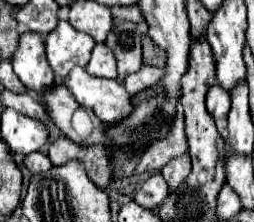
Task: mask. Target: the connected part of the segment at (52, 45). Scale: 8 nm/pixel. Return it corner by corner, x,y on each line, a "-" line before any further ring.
59,21
59,25
45,37
47,61
53,67
55,81
63,81
65,75
75,67
87,67
95,41
73,27
67,21

